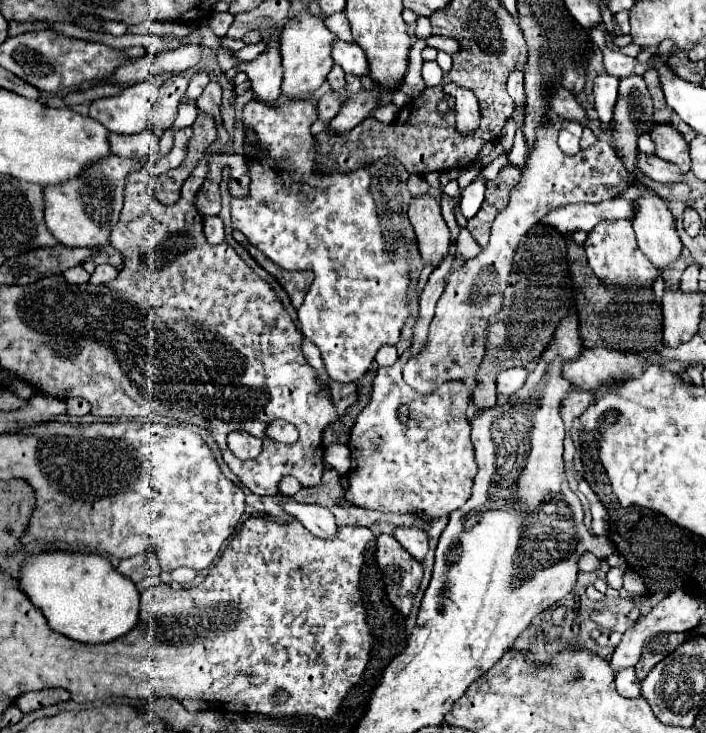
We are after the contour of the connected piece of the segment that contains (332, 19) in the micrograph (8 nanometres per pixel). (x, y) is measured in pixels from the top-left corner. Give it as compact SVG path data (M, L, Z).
M343 13L325 15L323 21L325 21L327 29L329 29L333 35L339 35L339 37L343 37L343 39L347 39L347 41L353 41L351 31L349 31L349 21L347 21L347 17L345 17Z

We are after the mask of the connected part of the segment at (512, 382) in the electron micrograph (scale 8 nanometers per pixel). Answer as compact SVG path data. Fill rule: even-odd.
M513 367L513 369L507 369L507 371L499 373L499 377L497 377L497 393L513 395L517 389L521 389L527 375L529 375L529 371L525 367Z

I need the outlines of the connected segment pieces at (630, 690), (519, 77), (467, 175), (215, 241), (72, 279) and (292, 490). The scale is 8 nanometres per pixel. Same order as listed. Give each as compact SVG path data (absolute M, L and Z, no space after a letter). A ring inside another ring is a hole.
M623 669L619 671L619 675L615 675L615 685L617 685L617 691L623 695L623 697L641 697L641 687L639 687L639 679L635 677L635 671L633 669Z
M517 67L511 75L509 75L509 81L507 81L507 85L509 85L509 95L513 97L513 101L515 101L515 107L517 109L521 109L521 107L525 107L525 89L523 89L523 69L521 67Z
M475 161L475 165L469 165L467 169L463 169L463 171L461 171L461 175L459 175L459 179L457 179L457 181L459 181L459 187L461 187L461 189L465 189L465 185L467 185L467 183L471 183L471 181L475 179L475 173L479 173L479 169L481 169L481 167L483 167L483 165L481 165L479 161Z
M205 217L203 219L203 231L205 237L211 245L219 245L225 241L225 231L223 231L223 223L219 217Z
M81 265L67 269L63 275L65 275L65 279L67 279L69 283L75 283L75 285L79 285L79 283L87 283L89 277L91 277L91 275L81 267Z
M285 475L285 477L279 481L279 495L281 495L281 497L293 497L299 489L301 489L301 485L299 485L291 475Z

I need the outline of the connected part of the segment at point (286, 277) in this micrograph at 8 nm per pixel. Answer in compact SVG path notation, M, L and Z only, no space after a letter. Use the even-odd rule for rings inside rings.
M233 233L233 237L251 253L251 257L253 257L265 271L269 271L273 277L277 277L277 281L279 281L279 283L285 287L285 291L289 293L293 307L299 309L299 305L303 303L303 299L305 299L305 295L307 295L309 287L311 287L309 283L313 281L313 277L303 275L303 271L285 271L285 269L281 269L281 267L275 265L271 259L263 257L263 253L261 253L257 247L253 247L243 233Z

